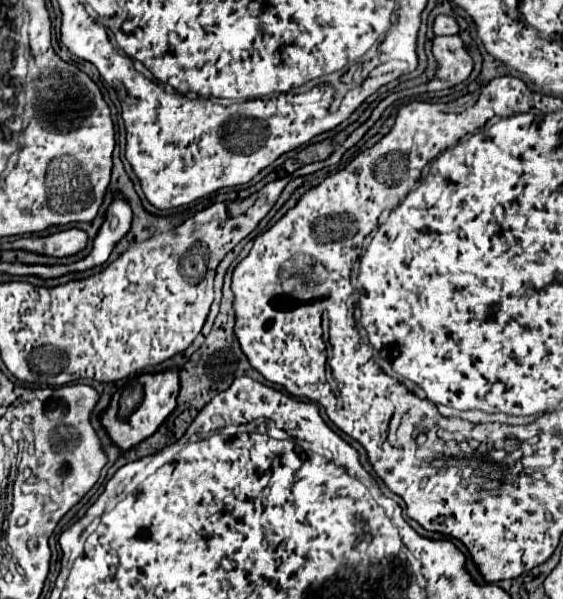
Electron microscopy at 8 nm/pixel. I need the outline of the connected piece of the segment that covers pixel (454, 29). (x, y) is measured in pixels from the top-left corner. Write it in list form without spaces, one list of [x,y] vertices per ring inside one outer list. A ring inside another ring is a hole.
[[[437,16],[435,18],[435,24],[433,24],[433,30],[437,36],[441,34],[459,34],[459,24],[453,16]]]

